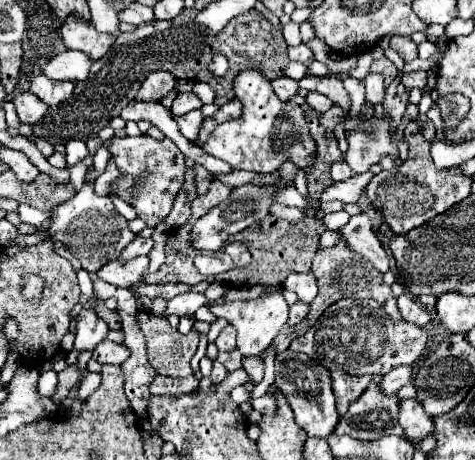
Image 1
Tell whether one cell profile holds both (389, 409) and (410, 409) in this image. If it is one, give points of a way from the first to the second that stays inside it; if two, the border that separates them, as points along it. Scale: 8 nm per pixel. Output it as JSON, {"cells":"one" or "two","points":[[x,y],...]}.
{"cells":"two","points":[[402,400],[400,404],[400,413],[398,420],[401,424],[401,427],[405,430],[406,439]]}

